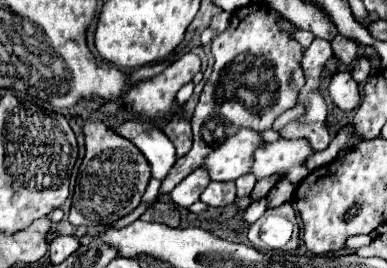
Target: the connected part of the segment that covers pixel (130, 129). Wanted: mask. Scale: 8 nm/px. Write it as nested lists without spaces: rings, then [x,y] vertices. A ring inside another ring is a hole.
[[[130,118],[124,124],[112,126],[112,130],[122,138],[130,140],[146,156],[154,178],[158,180],[166,178],[166,174],[176,162],[176,150],[174,150],[174,144],[168,140],[168,136],[160,128],[152,126],[146,120],[142,122],[142,120]]]

